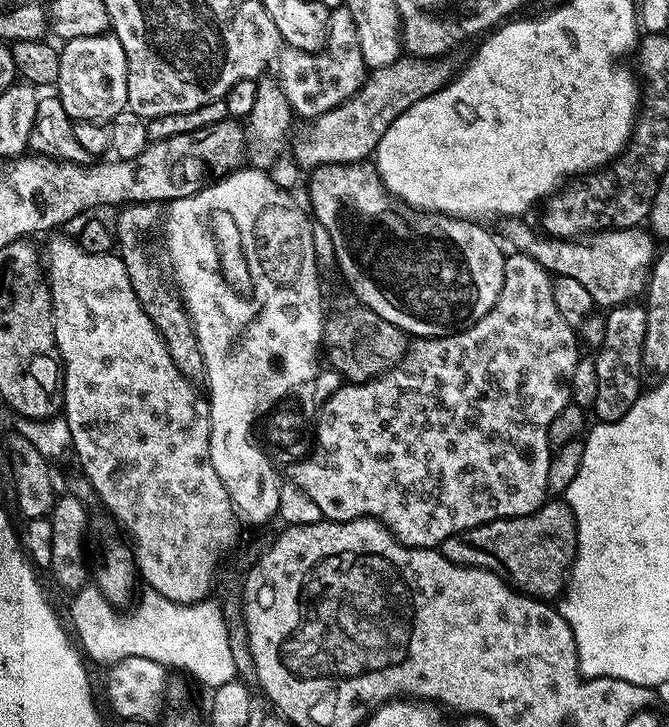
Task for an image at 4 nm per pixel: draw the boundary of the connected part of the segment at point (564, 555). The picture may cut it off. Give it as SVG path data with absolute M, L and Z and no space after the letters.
M552 498L537 510L509 520L495 520L454 534L438 549L452 564L493 572L518 592L545 602L559 597L566 587L572 561L576 559L576 520L563 499Z

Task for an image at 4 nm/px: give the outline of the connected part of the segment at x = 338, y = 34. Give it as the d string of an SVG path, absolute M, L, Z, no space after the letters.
M347 6L334 9L328 18L328 42L323 52L285 51L278 81L297 117L315 118L346 102L364 84L366 65L358 42L358 26Z

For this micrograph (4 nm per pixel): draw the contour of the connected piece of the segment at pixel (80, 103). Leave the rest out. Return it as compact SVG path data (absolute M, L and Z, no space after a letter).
M105 34L70 40L63 47L58 95L66 114L74 122L112 122L128 107L128 63L122 42L115 34Z

